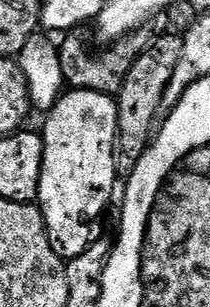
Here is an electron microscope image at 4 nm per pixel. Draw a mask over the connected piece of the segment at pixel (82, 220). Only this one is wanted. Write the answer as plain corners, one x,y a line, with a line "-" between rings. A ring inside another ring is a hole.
73,90
60,95
60,99
47,111
42,129
44,140
44,159
42,160
42,176
40,177
40,192
38,205
46,232
50,240
50,248
58,257
71,260
82,256
86,248
94,240
92,221
103,212
116,190
116,133
118,132
118,108
116,98
110,94
94,92
93,90

